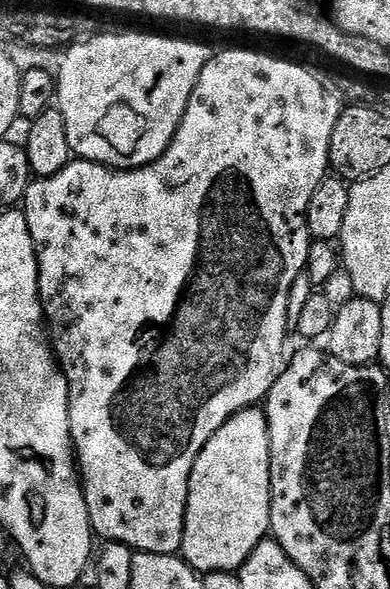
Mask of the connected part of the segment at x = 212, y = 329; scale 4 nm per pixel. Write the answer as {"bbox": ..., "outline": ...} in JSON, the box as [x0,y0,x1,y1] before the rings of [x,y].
{"bbox":[23,48,343,555],"outline":[[[229,48],[218,56],[217,53],[210,55],[187,102],[187,110],[175,138],[169,143],[169,149],[153,164],[118,170],[73,158],[67,167],[59,170],[59,174],[34,179],[25,192],[23,211],[37,249],[43,319],[53,355],[61,365],[61,373],[67,378],[73,451],[81,486],[85,489],[89,521],[102,541],[126,544],[134,553],[178,555],[185,533],[187,494],[195,458],[199,458],[215,430],[222,428],[244,408],[260,405],[271,386],[279,382],[287,363],[285,331],[291,328],[287,302],[291,286],[295,278],[305,272],[309,257],[311,237],[307,210],[311,196],[325,181],[331,168],[331,138],[335,134],[335,122],[339,122],[343,111],[342,101],[338,100],[332,100],[325,93],[324,82],[301,64],[268,56],[265,52],[252,52],[249,48]]]}

